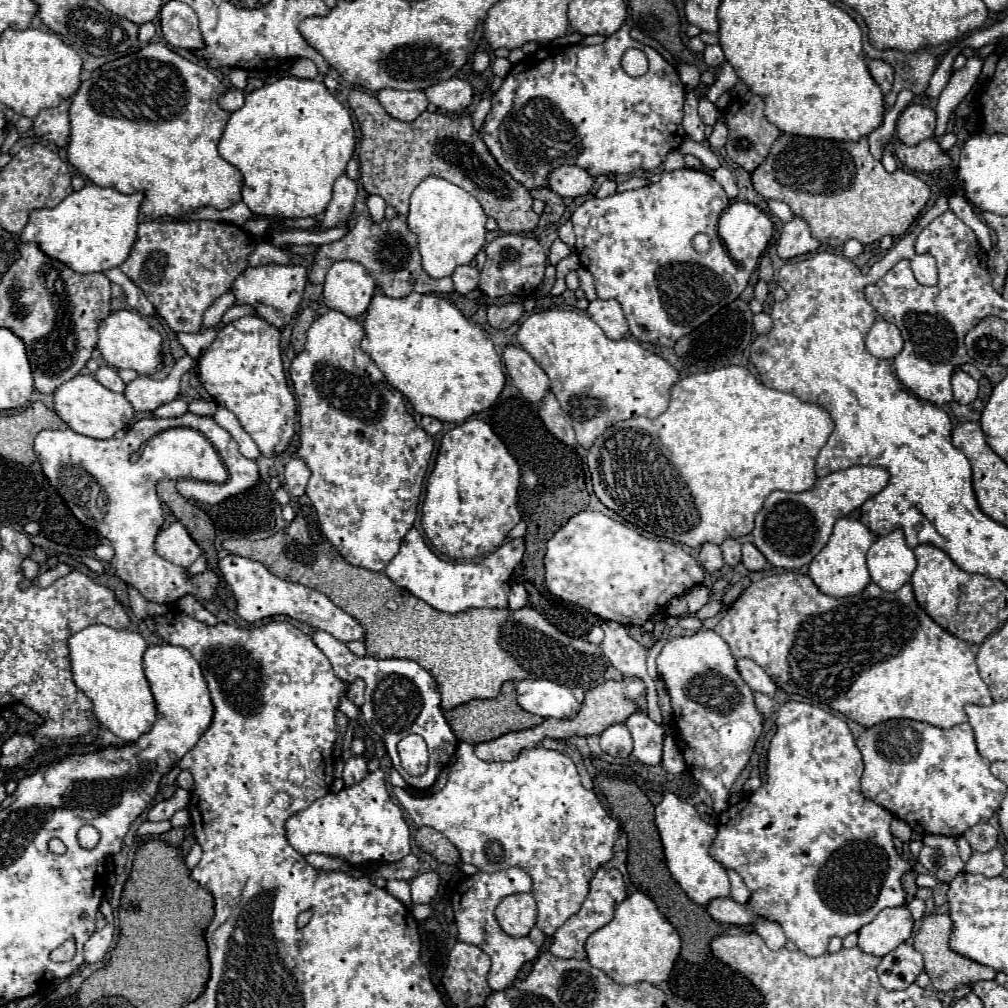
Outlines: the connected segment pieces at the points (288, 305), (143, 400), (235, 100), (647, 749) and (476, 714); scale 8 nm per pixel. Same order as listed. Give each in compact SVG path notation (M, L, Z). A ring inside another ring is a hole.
M268 264L268 266L248 268L236 278L232 286L236 294L236 304L250 304L256 308L260 318L268 320L278 328L284 328L298 310L298 304L302 300L304 286L306 286L306 276L308 276L306 268L300 264L286 264L286 266Z
M184 356L180 360L180 364L176 364L176 368L164 380L152 380L148 376L138 376L136 380L132 380L130 384L126 384L124 396L134 406L134 410L154 412L158 406L178 398L182 372L188 372L194 366L196 366L196 360L190 358L190 356Z
M232 88L232 90L224 92L224 94L218 98L218 104L220 104L222 110L234 112L234 110L242 108L242 104L244 104L244 94L242 94L240 90L234 90L234 88Z
M636 712L626 720L626 726L634 740L632 754L646 766L660 766L662 764L662 742L666 736L664 724L656 724L644 712Z
M506 682L500 690L500 696L494 700L470 700L462 706L456 706L454 710L444 712L446 720L450 722L456 738L460 742L468 742L468 744L482 744L482 742L490 742L496 740L508 732L518 732L518 730L526 730L526 728L534 728L538 724L544 722L542 716L534 716L526 710L520 708L520 704L516 702L516 684L514 682Z

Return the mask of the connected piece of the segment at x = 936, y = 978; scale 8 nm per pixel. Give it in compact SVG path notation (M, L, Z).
M932 914L928 918L924 918L916 938L914 938L914 948L924 956L924 970L928 972L932 986L936 990L948 992L958 988L960 984L970 984L970 982L978 982L978 980L994 980L996 978L996 970L988 968L984 964L978 964L958 952L954 952L950 948L950 936L952 936L952 918L948 914Z

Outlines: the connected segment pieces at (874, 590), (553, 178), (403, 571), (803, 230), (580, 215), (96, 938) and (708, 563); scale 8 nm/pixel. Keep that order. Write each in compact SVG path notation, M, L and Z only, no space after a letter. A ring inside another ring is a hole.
M784 572L784 574L774 574L774 576L766 576L758 582L752 582L744 592L742 596L726 610L726 614L722 616L722 620L714 626L714 632L718 636L722 636L732 654L736 658L750 658L754 660L758 666L762 666L774 680L776 684L784 690L784 692L792 692L792 694L800 694L808 700L814 700L814 702L820 702L820 704L826 704L830 706L832 710L844 714L846 718L858 722L860 726L864 728L870 728L878 722L884 722L884 720L892 720L892 718L910 718L910 720L920 720L920 722L926 722L926 724L932 724L932 726L938 726L938 728L952 728L956 724L962 724L962 722L968 722L968 716L964 712L964 706L966 704L978 704L978 706L990 706L994 700L990 696L990 690L988 686L982 682L982 678L978 676L978 670L976 670L976 656L970 652L970 646L956 638L954 634L946 632L942 626L938 626L928 614L924 608L920 608L920 604L916 604L916 598L914 598L914 592L912 592L912 584L904 584L900 590L896 592L886 592L882 590L878 584L868 584L860 594L854 594L854 596L844 596L844 598L834 598L834 596L826 596L822 594L816 584L812 582L812 578L808 574L800 574L800 572Z
M560 166L548 174L548 188L562 198L576 198L590 192L594 178L580 166Z
M412 528L400 546L400 552L394 560L386 566L386 576L406 588L416 598L428 602L432 608L448 614L460 614L476 608L506 608L508 606L508 592L510 592L510 578L514 568L520 564L524 556L524 538L506 540L496 552L492 552L482 562L444 562L440 560L422 540L420 532Z
M792 216L790 222L786 222L780 230L778 238L778 256L782 260L790 260L794 256L802 256L808 252L814 252L818 248L818 240L812 238L810 226L804 218Z
M680 168L662 172L660 182L656 184L612 194L608 198L590 198L574 210L570 220L574 224L580 264L592 272L598 298L614 298L620 302L636 340L648 340L658 346L674 346L682 336L696 330L720 308L728 306L742 294L750 274L746 274L746 270L730 258L726 246L718 238L718 218L728 204L730 200L724 188L710 174ZM700 232L712 238L712 248L706 254L696 252L692 246L692 238Z
M104 900L104 902L100 904L100 912L102 912L102 916L104 916L104 920L106 920L106 926L104 926L100 932L94 932L94 934L88 938L88 942L84 944L84 960L86 960L88 964L100 962L100 960L106 956L106 952L108 952L108 948L110 948L110 944L112 944L114 918L112 918L112 908L110 908L108 900Z
M710 542L702 544L702 546L700 546L698 560L700 560L700 564L704 566L704 570L708 570L708 572L718 570L718 568L722 566L722 552L720 552L720 546L710 544Z

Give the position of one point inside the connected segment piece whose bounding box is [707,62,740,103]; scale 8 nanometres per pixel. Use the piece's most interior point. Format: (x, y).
(727, 78)

